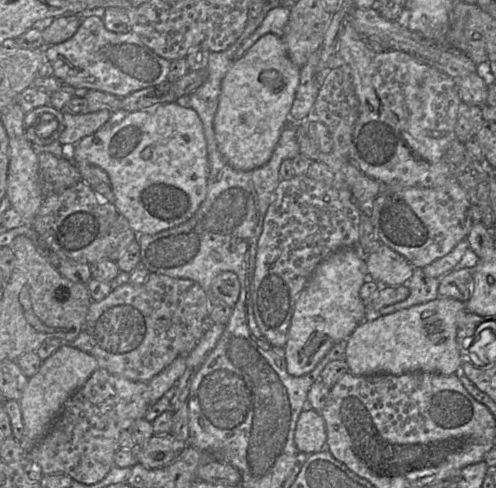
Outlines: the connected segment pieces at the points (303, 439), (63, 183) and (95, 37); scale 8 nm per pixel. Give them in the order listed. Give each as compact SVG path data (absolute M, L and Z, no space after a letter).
M302 411L295 429L295 444L304 453L314 454L324 450L327 443L326 423L320 412Z
M47 152L38 154L40 183L44 198L61 193L81 181L75 163Z
M100 12L84 15L80 27L71 38L45 46L44 54L53 65L53 75L64 84L75 89L99 90L120 98L165 83L171 62L147 47L134 32L115 33L108 30Z

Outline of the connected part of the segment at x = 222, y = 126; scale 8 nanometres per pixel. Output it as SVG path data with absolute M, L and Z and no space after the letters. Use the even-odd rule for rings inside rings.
M267 33L226 73L213 120L219 151L236 170L249 171L271 158L282 130L288 125L290 110L300 81L300 68L289 58L279 36Z

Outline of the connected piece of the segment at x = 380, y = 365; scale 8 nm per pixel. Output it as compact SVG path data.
M438 297L425 304L365 320L351 334L346 348L346 362L355 376L374 374L403 375L414 372L456 374L462 365L457 344L457 329L465 303Z

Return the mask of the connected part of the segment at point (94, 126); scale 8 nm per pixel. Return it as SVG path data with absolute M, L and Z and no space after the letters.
M100 110L85 114L71 114L63 112L64 130L60 135L59 142L65 144L77 144L83 138L94 134L110 118L111 112Z

